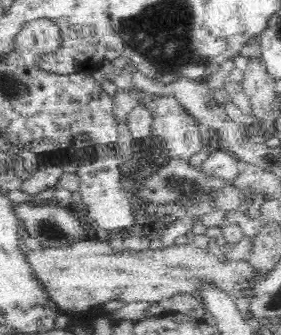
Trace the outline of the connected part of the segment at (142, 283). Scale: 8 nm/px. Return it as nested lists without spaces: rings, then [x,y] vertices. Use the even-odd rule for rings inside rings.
[[[95,237],[83,239],[73,245],[46,248],[41,247],[31,251],[26,251],[28,262],[37,279],[43,283],[45,290],[49,292],[52,300],[58,304],[60,311],[87,312],[102,306],[109,301],[123,301],[127,303],[160,303],[167,299],[173,299],[179,293],[196,295],[203,289],[203,285],[210,285],[214,289],[230,295],[234,299],[237,297],[252,297],[255,286],[259,281],[259,270],[251,265],[249,259],[240,261],[226,261],[221,256],[209,253],[205,249],[183,244],[160,249],[147,248],[142,251],[133,251],[127,248],[115,250],[111,248],[108,241],[99,241]]]

